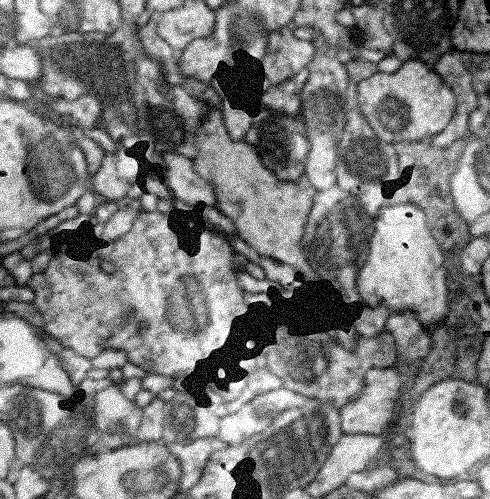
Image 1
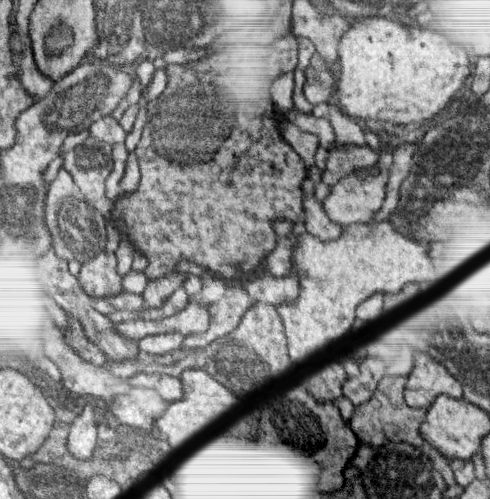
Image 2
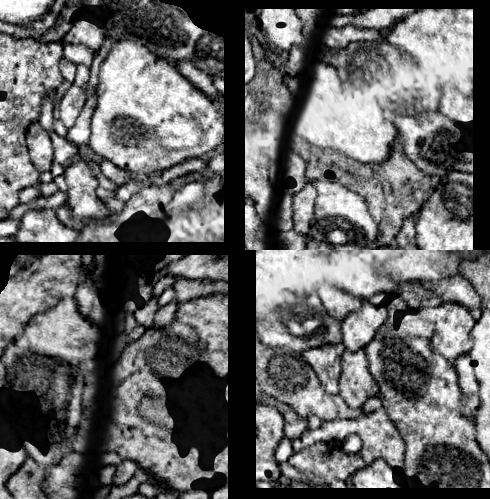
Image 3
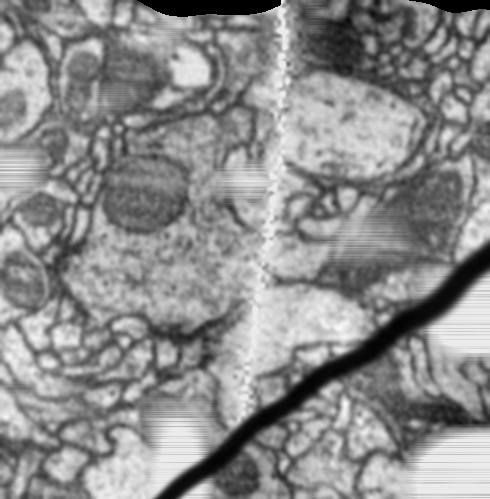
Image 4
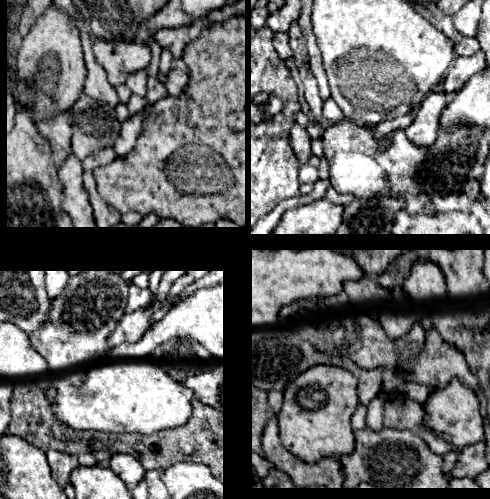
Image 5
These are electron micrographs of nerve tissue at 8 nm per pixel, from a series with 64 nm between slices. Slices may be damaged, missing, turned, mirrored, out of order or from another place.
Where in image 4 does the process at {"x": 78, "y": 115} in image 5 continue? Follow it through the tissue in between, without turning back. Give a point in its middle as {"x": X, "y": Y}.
{"x": 40, "y": 219}

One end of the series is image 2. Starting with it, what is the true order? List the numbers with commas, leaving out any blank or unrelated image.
2, 4, 3, 1, 5

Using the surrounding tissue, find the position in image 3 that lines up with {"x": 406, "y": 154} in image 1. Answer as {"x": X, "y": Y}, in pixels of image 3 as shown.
{"x": 421, "y": 182}

